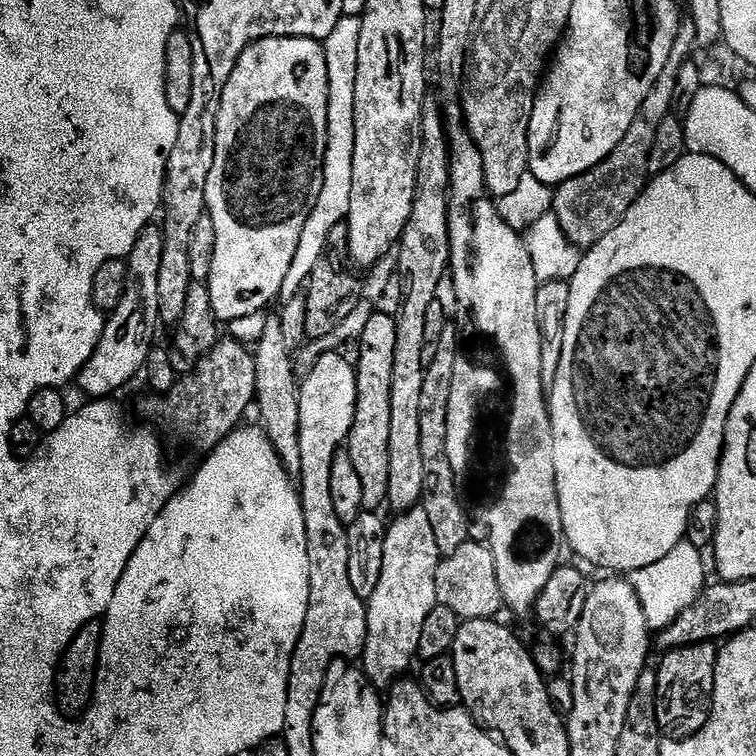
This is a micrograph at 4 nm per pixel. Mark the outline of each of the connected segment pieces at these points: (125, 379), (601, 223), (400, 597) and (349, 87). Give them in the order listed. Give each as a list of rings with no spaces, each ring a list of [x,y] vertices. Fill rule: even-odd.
[[[149,226],[142,230],[132,253],[126,257],[128,285],[122,302],[105,319],[104,333],[78,377],[78,385],[88,398],[112,398],[119,388],[124,388],[136,375],[141,375],[147,356],[154,347],[152,339],[160,324],[158,314],[158,266],[162,266],[164,233],[159,227]]]
[[[650,98],[642,102],[630,130],[626,130],[626,138],[618,142],[618,146],[597,168],[586,170],[555,189],[552,198],[552,212],[562,226],[564,236],[571,244],[581,250],[587,250],[598,243],[634,206],[634,202],[642,193],[650,179],[648,163],[650,150],[654,150],[654,142],[658,138],[658,126],[671,113],[671,100],[664,104],[652,104],[654,110],[648,110]]]
[[[423,506],[410,509],[409,512],[397,515],[396,521],[388,524],[388,533],[382,554],[382,578],[378,578],[378,590],[366,601],[368,609],[368,633],[362,653],[362,671],[377,690],[391,689],[397,680],[405,675],[412,660],[417,659],[418,637],[422,635],[422,625],[430,610],[436,603],[436,571],[442,559],[438,550],[438,542],[434,542],[434,530],[430,526],[430,517]]]
[[[341,16],[334,34],[323,41],[328,75],[328,145],[324,159],[325,189],[340,188],[340,196],[347,198],[352,185],[354,166],[354,82],[358,78],[358,38],[360,37],[359,16]]]

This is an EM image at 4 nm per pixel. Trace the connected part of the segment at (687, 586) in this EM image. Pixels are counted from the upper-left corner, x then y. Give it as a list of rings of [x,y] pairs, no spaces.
[[[683,540],[658,562],[629,573],[628,581],[642,604],[649,629],[657,632],[674,622],[683,610],[694,604],[704,591],[708,578],[701,552],[690,540]]]

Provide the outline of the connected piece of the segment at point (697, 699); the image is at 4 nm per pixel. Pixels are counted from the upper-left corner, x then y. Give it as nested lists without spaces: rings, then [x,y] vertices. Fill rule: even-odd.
[[[709,642],[663,653],[664,661],[656,668],[656,721],[665,737],[685,740],[706,726],[712,712],[717,651],[717,645]]]

